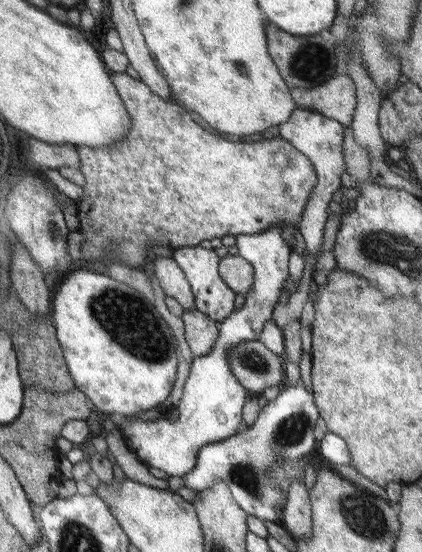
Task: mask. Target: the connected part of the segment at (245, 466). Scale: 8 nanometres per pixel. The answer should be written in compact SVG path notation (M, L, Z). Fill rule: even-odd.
M301 378L292 384L287 383L286 387L280 390L280 394L262 408L253 426L237 431L232 437L219 443L207 443L201 449L197 455L195 469L182 478L184 487L203 492L215 486L217 482L224 482L233 499L248 515L253 515L261 521L277 523L276 509L286 506L287 497L284 497L279 489L271 488L271 465L280 459L309 456L309 452L315 447L314 429L319 415L314 395L305 388Z

